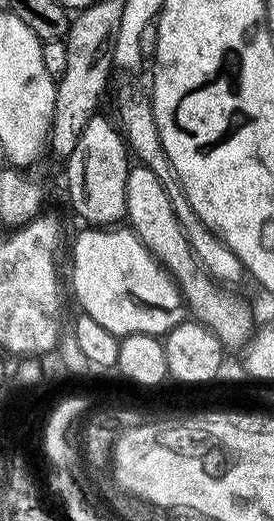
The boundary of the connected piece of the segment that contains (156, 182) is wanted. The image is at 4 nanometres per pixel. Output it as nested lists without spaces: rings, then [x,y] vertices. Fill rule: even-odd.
[[[140,164],[130,165],[127,172],[127,212],[125,216],[128,229],[132,230],[135,236],[139,236],[141,243],[153,253],[154,258],[172,275],[180,290],[181,297],[185,300],[188,313],[196,321],[207,327],[220,340],[222,347],[244,347],[255,333],[253,314],[249,311],[248,304],[240,302],[233,295],[236,293],[230,292],[221,283],[209,277],[207,271],[201,267],[197,257],[193,254],[193,250],[189,247],[189,242],[185,239],[185,233],[181,230],[179,220],[175,216],[175,208],[171,208],[171,196],[167,196],[167,188],[163,184],[163,180],[159,180],[159,176],[155,176],[155,172],[151,172],[151,168]]]

